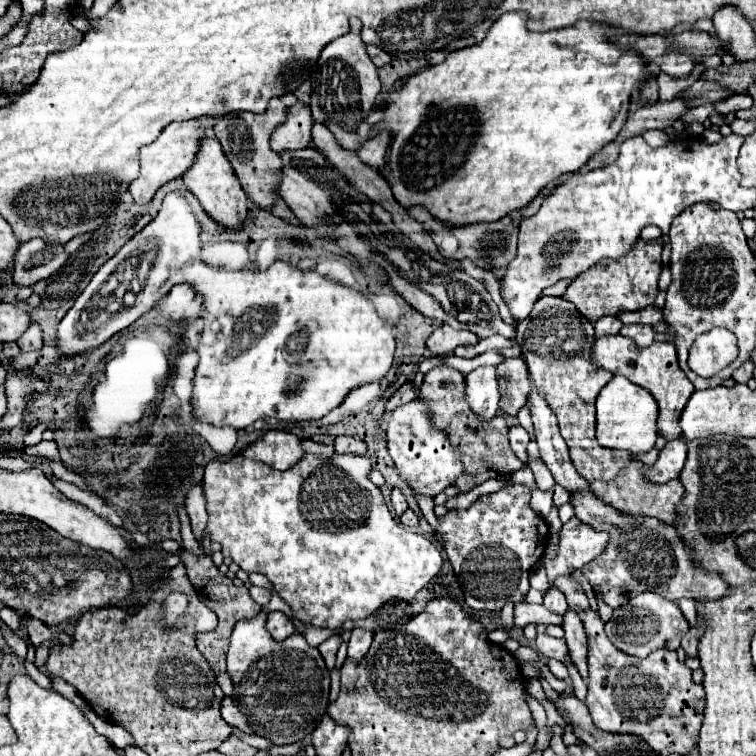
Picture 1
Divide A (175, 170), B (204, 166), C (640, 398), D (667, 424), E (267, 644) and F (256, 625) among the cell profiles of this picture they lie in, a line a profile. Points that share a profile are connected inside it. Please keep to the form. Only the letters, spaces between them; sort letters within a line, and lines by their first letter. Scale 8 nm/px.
A
B
C
D
E F

